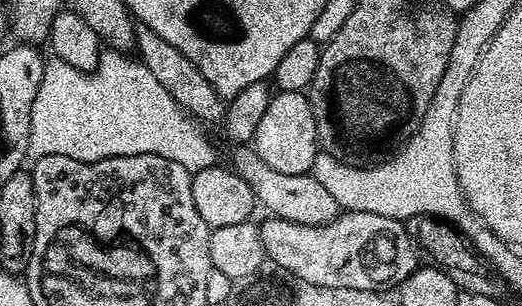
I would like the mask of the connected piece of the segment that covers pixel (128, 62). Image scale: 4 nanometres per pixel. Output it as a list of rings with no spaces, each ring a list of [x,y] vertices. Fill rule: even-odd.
[[[105,49],[101,52],[96,69],[91,72],[71,69],[71,65],[66,63],[46,62],[43,81],[39,81],[39,93],[35,93],[35,101],[31,105],[29,155],[33,159],[71,157],[75,161],[94,163],[111,157],[151,153],[167,157],[167,161],[175,161],[183,165],[183,169],[196,173],[219,163],[212,141],[201,129],[202,124],[176,103],[139,58],[124,51]]]

